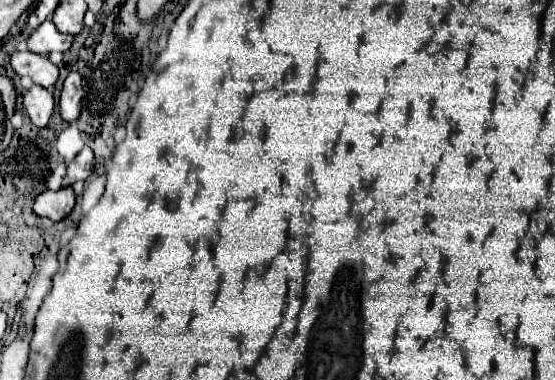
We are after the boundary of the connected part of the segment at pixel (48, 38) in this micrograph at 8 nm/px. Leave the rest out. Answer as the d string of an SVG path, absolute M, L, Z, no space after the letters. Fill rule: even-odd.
M46 20L28 38L28 50L36 52L36 54L44 54L44 56L50 52L66 52L66 50L70 50L72 40L74 40L74 36L60 34L56 30L56 26L50 20Z

